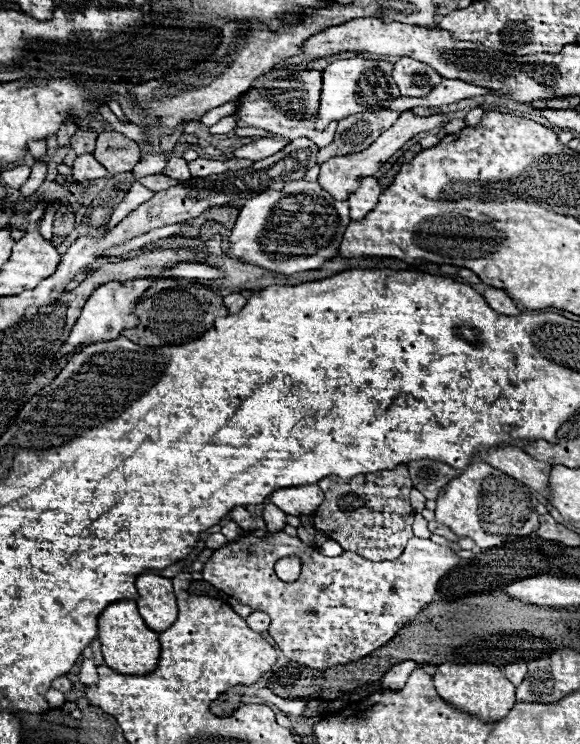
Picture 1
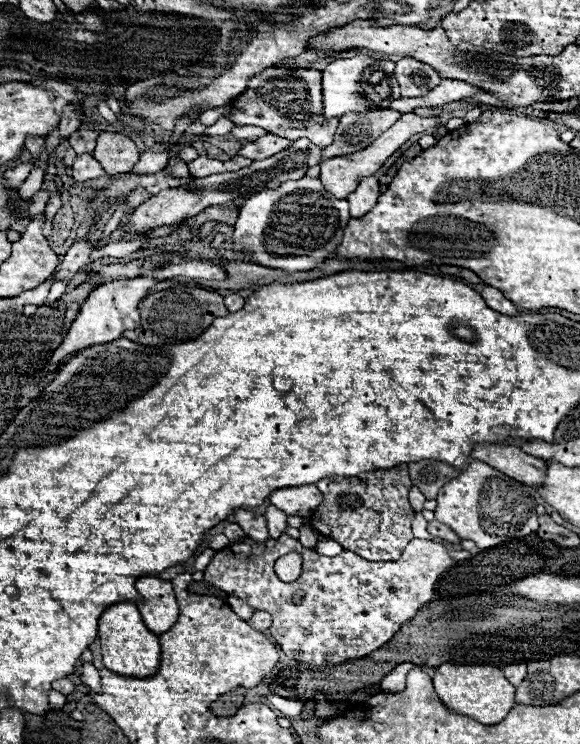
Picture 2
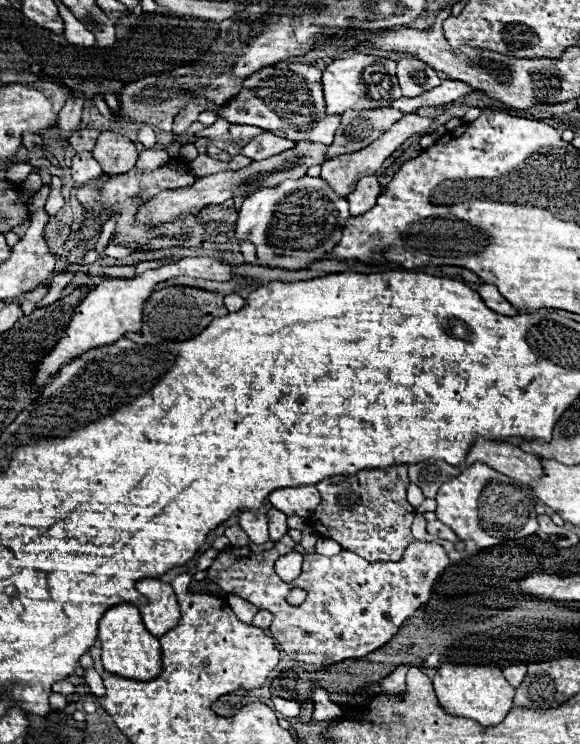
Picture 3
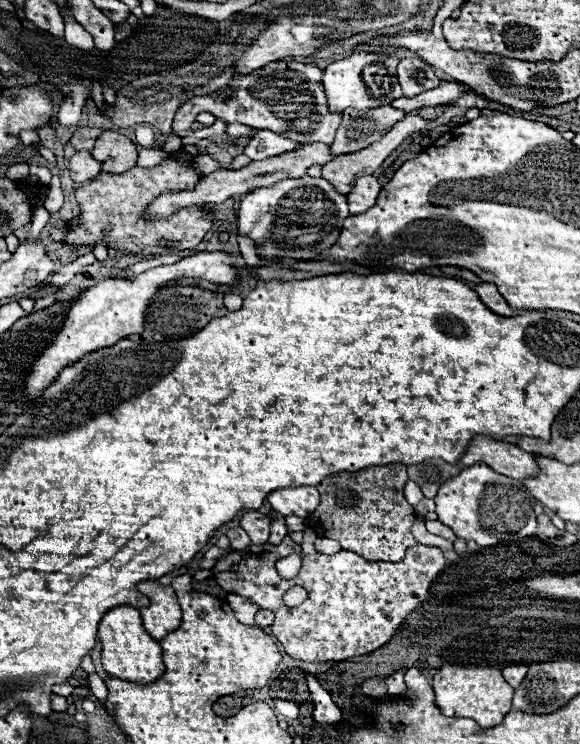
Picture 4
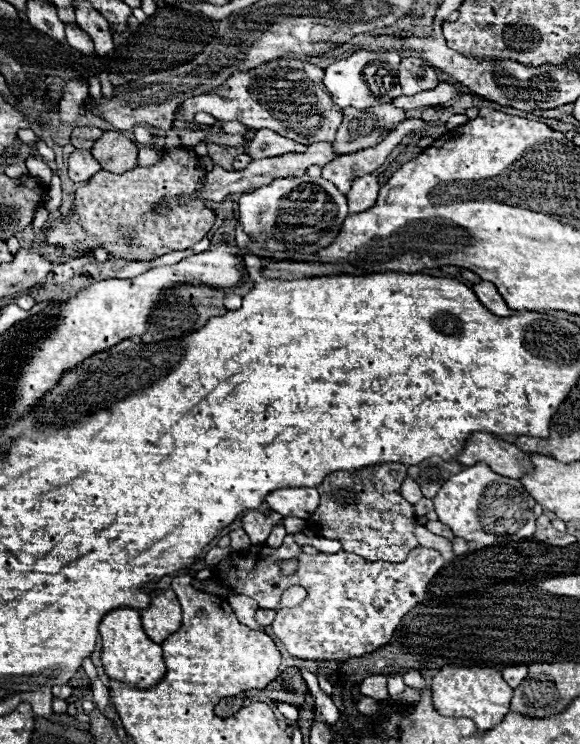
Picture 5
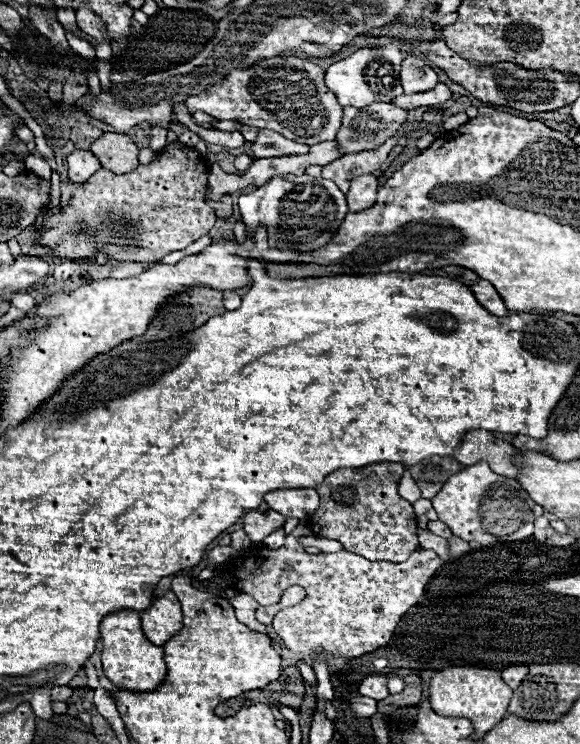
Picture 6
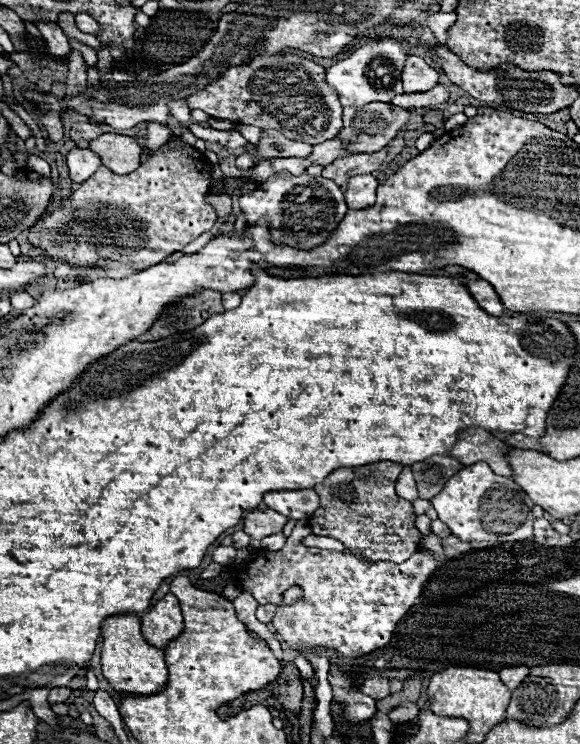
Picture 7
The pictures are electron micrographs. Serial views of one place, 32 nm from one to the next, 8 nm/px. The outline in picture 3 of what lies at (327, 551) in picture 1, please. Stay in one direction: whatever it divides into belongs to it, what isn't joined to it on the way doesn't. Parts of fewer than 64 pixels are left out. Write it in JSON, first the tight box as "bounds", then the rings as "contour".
{"bounds":[316,538,342,556],"contour":[[[319,538],[316,544],[316,550],[318,554],[325,556],[333,556],[341,552],[342,547],[334,540],[325,538]]]}

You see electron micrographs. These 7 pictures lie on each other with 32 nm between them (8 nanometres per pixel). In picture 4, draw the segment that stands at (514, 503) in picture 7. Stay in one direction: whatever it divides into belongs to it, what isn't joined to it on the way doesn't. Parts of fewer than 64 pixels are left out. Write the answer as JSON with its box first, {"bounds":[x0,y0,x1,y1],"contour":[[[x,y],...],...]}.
{"bounds":[434,462,536,546],"contour":[[[482,462],[462,470],[458,476],[440,486],[434,502],[438,520],[450,526],[458,538],[474,540],[478,546],[494,546],[504,540],[520,540],[534,536],[536,532],[534,496],[524,488],[522,482],[514,482],[512,478],[496,474]]]}

